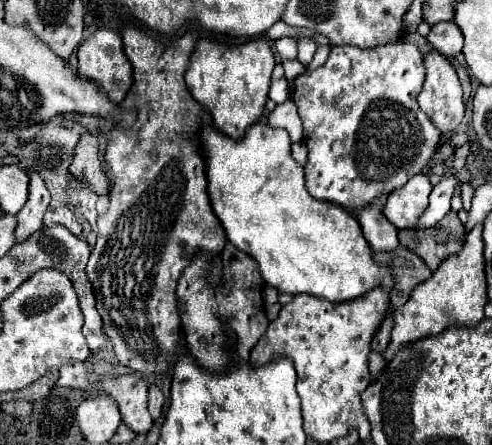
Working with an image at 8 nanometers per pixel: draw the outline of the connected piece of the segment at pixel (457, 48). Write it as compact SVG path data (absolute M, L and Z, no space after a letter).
M436 23L436 25L432 25L432 29L426 35L426 39L436 51L440 51L444 55L462 53L464 37L462 37L462 33L460 33L456 23Z

